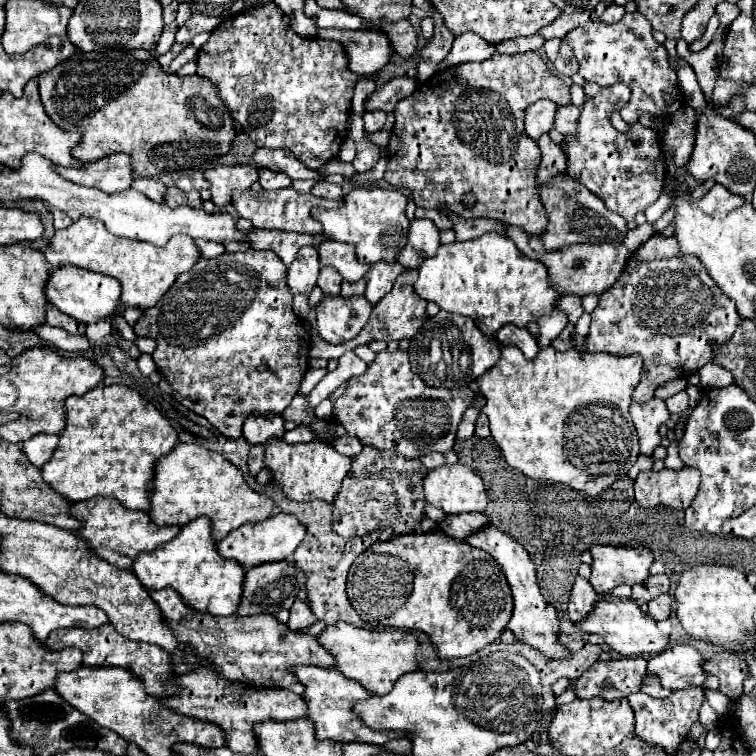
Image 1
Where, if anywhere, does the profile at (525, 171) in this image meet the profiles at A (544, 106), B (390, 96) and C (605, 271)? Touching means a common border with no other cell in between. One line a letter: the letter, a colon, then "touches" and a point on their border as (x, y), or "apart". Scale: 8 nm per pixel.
A: touches (524, 115)
B: touches (406, 97)
C: touches (523, 229)

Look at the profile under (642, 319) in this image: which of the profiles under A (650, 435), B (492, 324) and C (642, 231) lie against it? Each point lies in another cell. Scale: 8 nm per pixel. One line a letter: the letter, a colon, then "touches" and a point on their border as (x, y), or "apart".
A: touches (644, 401)
B: apart
C: touches (643, 242)

